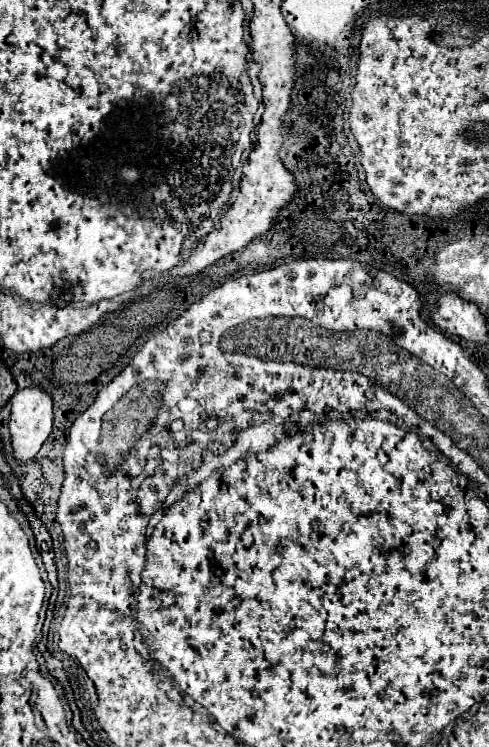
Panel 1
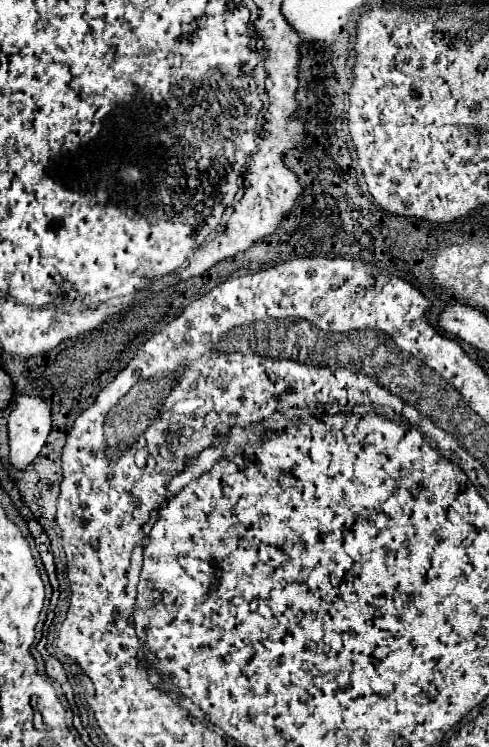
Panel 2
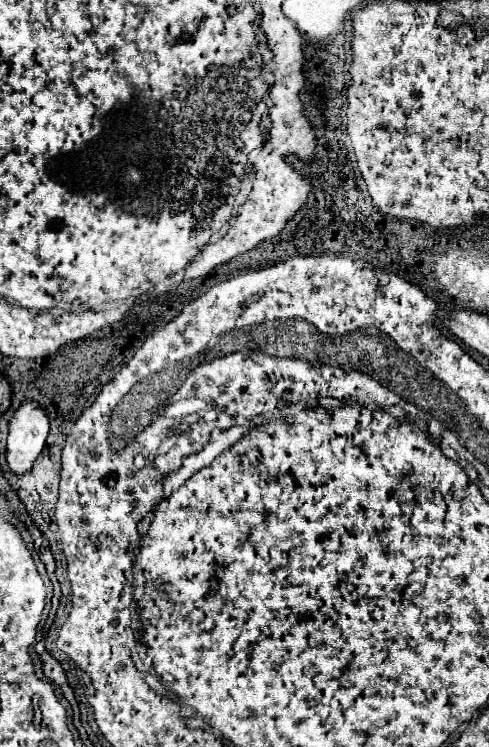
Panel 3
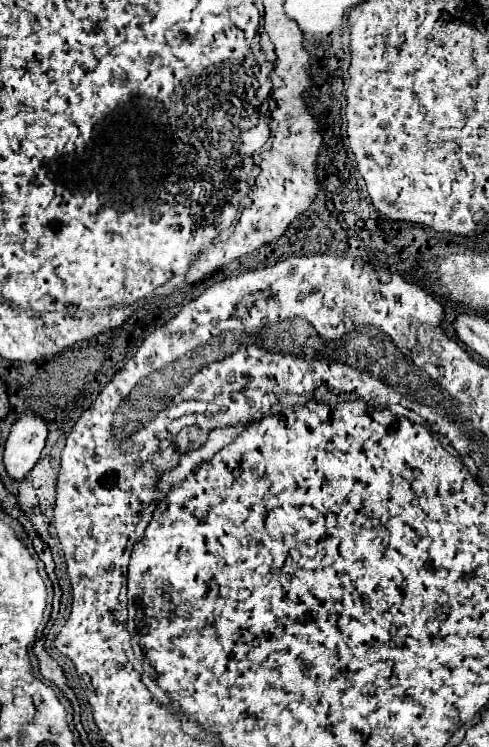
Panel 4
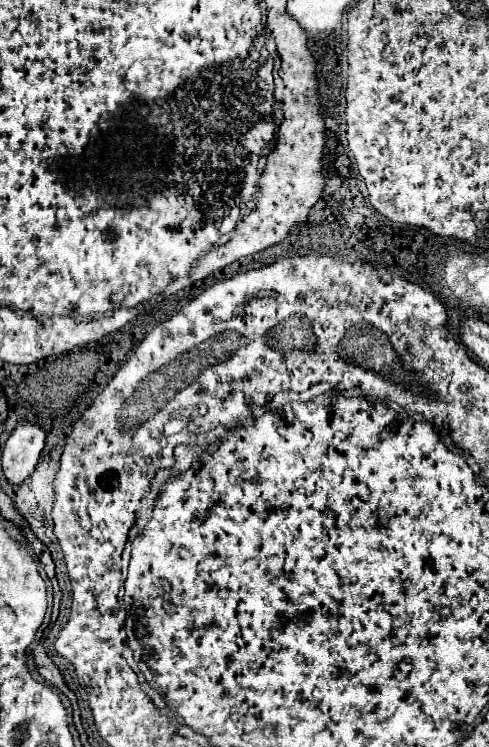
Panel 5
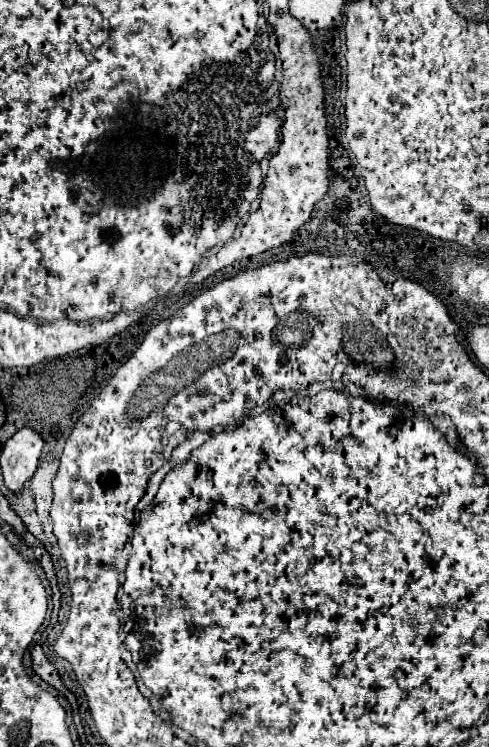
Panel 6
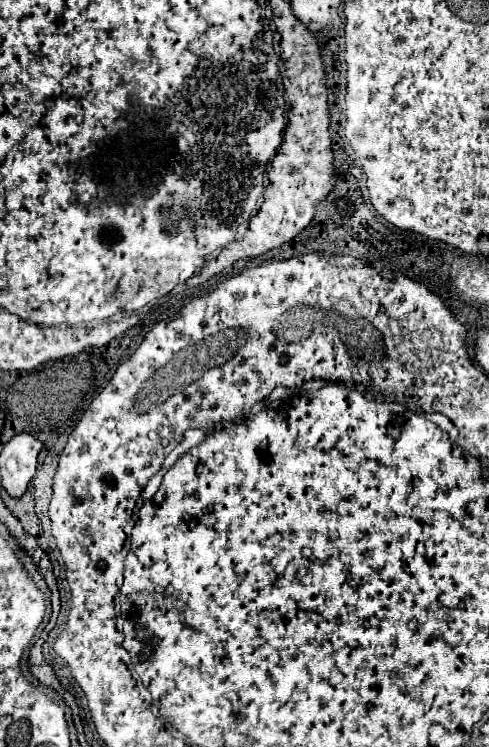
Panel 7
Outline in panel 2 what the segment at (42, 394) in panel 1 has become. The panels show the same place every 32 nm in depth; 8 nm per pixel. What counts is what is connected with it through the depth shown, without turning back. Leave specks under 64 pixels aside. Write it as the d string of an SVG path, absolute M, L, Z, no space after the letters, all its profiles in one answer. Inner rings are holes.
M16 394L8 418L10 462L14 468L28 468L46 444L52 430L52 406L38 394Z

